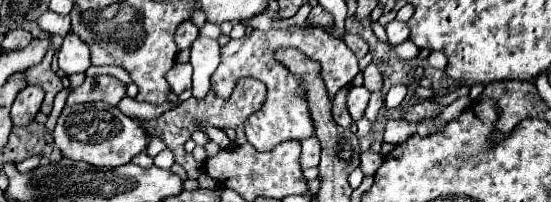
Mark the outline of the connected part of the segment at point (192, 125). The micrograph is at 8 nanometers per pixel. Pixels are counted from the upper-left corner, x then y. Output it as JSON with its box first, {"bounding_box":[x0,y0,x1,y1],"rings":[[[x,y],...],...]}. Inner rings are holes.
{"bounding_box":[141,79,265,167],"rings":[[[241,79],[229,99],[221,99],[221,97],[211,89],[211,91],[207,93],[207,97],[203,97],[203,99],[191,97],[191,99],[179,103],[175,109],[165,111],[157,121],[141,121],[141,125],[147,129],[147,133],[157,135],[157,137],[161,137],[161,139],[165,141],[165,145],[175,153],[175,163],[187,167],[187,161],[196,160],[193,158],[192,154],[185,151],[185,141],[187,141],[195,131],[199,131],[199,123],[201,123],[201,121],[203,121],[203,123],[211,123],[211,125],[217,127],[217,129],[235,129],[237,135],[243,137],[243,123],[245,123],[247,115],[251,115],[253,111],[257,111],[257,109],[261,107],[263,99],[265,99],[263,83],[259,83],[257,79]]]}

